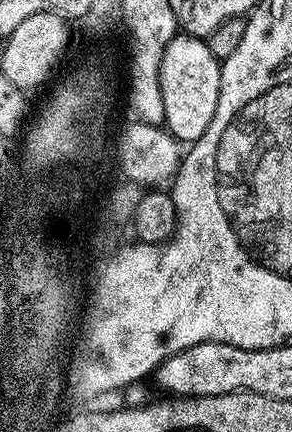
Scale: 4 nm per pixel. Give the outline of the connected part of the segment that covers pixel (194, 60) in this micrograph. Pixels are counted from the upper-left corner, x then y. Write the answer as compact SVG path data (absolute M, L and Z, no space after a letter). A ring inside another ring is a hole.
M177 34L166 44L164 55L160 58L160 88L164 102L164 123L168 134L181 144L191 145L198 137L202 137L202 133L206 133L214 117L214 109L218 105L221 66L221 60L216 59L214 53L210 53L208 44L203 38L191 39L188 35Z

